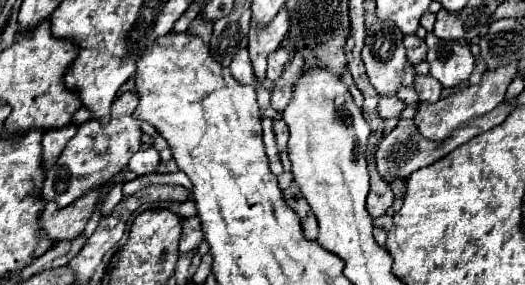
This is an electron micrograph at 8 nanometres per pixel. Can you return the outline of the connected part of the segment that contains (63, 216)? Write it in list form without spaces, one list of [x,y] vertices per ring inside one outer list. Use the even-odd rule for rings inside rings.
[[[96,187],[96,191],[92,191],[92,195],[86,195],[84,199],[78,199],[78,203],[72,203],[72,207],[56,207],[56,203],[46,203],[42,215],[40,215],[40,227],[44,227],[46,235],[58,243],[64,239],[74,239],[78,237],[96,203],[100,201],[100,187]]]

